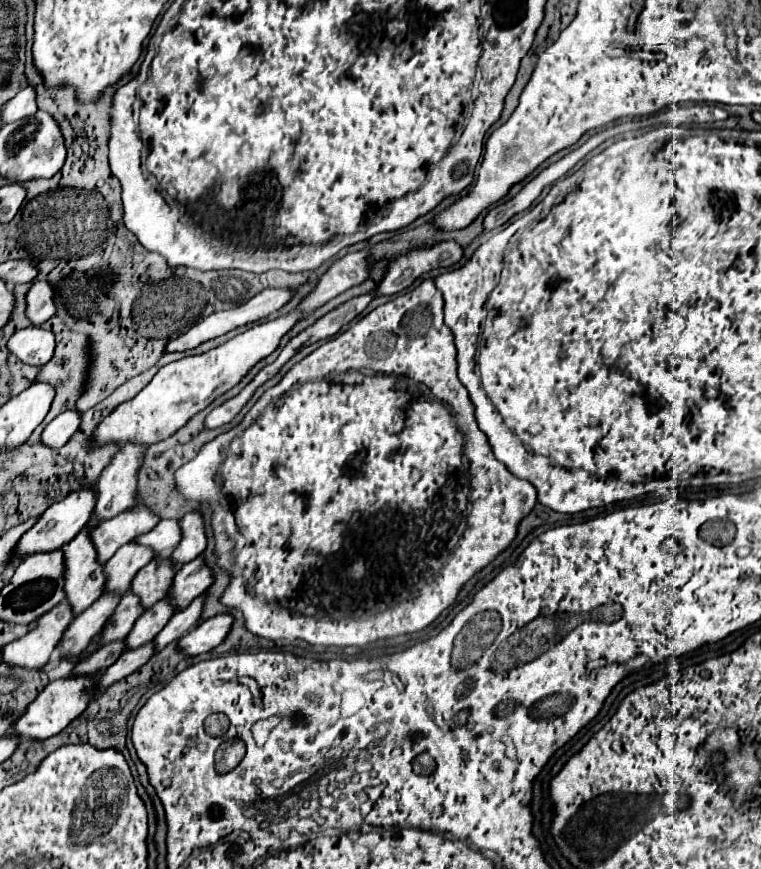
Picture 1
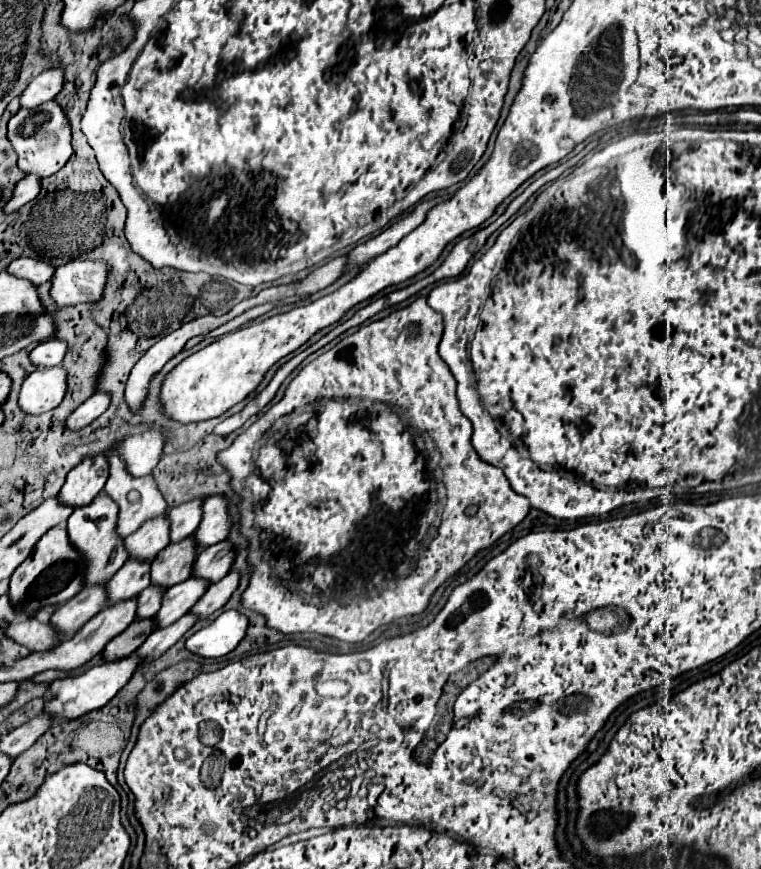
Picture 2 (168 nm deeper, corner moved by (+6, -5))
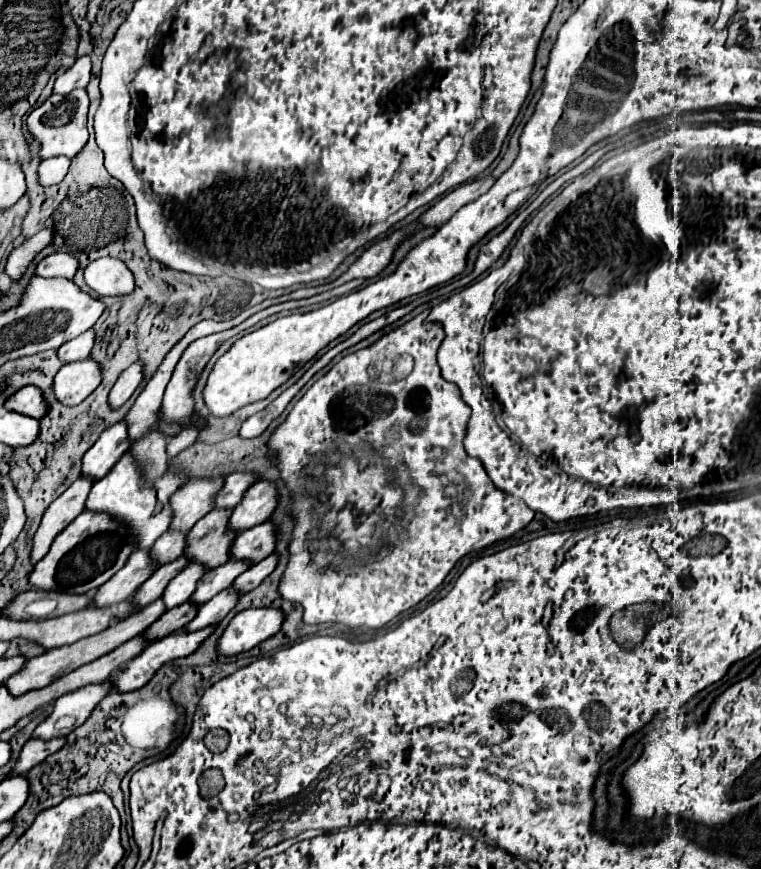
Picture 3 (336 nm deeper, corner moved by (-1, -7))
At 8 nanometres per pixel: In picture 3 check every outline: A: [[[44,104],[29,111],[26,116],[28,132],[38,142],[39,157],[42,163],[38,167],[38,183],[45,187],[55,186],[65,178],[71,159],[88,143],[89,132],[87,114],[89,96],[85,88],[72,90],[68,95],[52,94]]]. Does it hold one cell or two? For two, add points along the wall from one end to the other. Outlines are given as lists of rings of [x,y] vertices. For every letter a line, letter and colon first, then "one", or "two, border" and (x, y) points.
A: two, border (70, 159), (63, 155), (56, 155), (42, 161)

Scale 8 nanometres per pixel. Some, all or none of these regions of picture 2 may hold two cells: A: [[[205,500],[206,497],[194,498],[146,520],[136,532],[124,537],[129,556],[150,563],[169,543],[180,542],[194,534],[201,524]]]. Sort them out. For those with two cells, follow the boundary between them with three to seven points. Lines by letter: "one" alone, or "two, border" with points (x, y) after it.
A: two, border (167, 510), (170, 529), (169, 539), (171, 542)

